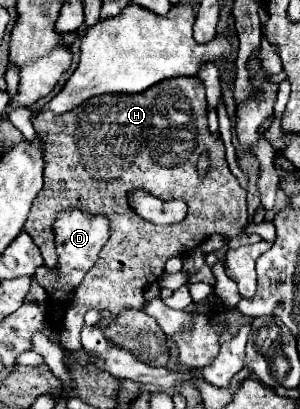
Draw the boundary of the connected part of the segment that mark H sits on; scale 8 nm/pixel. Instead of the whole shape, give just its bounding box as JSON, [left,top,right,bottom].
[24,78,256,350]

